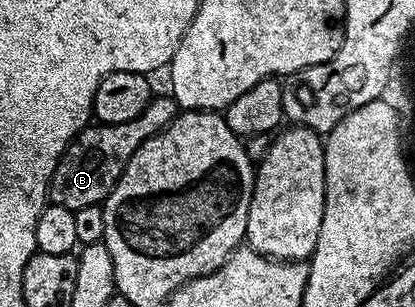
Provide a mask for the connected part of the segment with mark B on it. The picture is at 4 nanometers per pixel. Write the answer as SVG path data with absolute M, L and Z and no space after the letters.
M155 95L147 107L143 107L141 114L135 119L127 119L127 123L86 125L59 159L49 184L49 201L71 210L102 204L105 196L115 187L123 167L127 167L131 155L135 155L135 151L139 151L147 139L163 132L175 120L178 112L179 106L172 96Z

